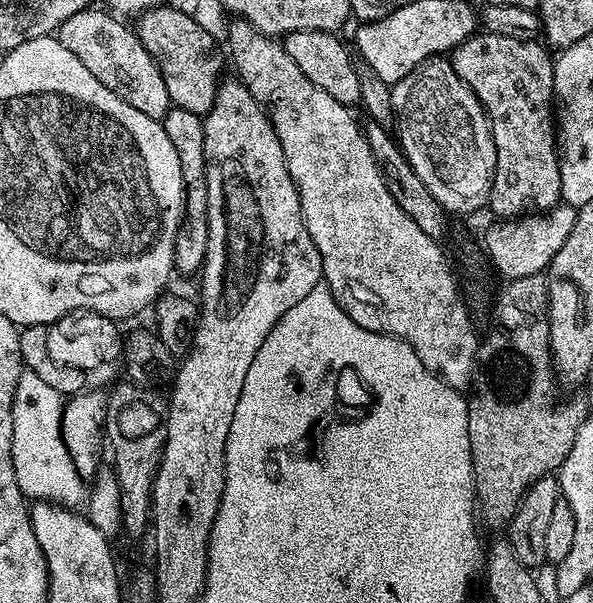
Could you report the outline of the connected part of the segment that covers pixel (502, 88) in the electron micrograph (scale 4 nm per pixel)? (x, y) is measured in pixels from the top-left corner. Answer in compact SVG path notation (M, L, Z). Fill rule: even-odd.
M484 30L469 36L451 53L455 74L477 95L493 127L497 173L488 207L493 208L497 218L532 217L562 203L553 62L554 57L544 43L506 38Z

